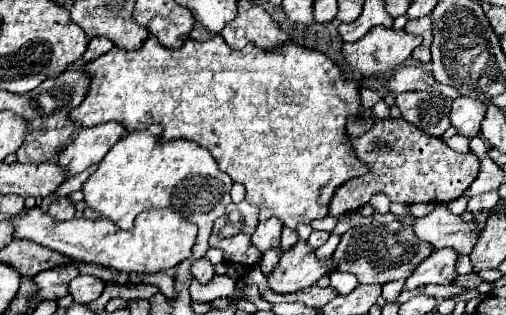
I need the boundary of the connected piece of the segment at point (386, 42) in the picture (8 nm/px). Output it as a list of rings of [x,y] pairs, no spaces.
[[[377,25],[365,33],[361,41],[345,43],[343,55],[345,61],[363,77],[377,77],[403,65],[421,41],[419,35],[409,35],[405,29],[387,29]]]

